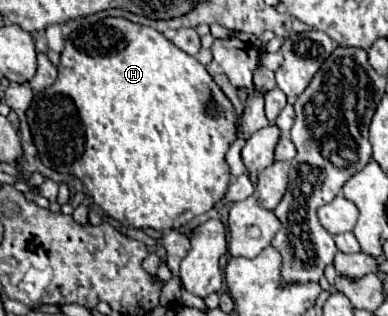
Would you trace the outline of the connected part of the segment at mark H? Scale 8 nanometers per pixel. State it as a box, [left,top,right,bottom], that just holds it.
[27,17,237,231]

